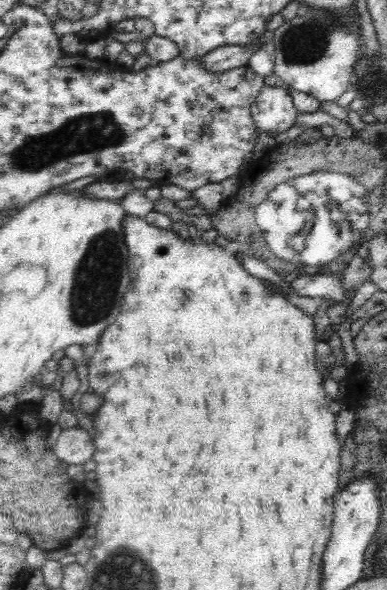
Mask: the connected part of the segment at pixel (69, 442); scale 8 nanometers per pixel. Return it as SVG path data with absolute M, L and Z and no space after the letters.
M66 428L61 431L52 449L63 465L84 464L94 456L94 438L84 429Z

